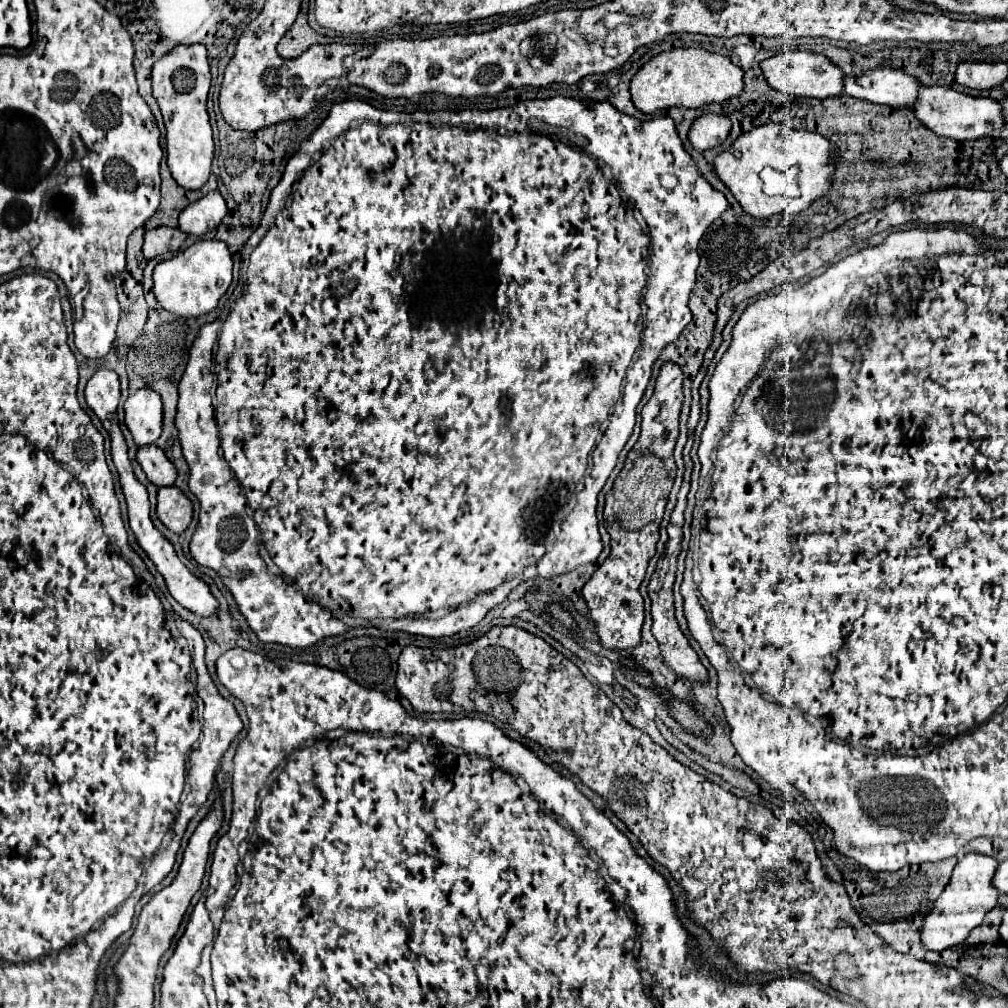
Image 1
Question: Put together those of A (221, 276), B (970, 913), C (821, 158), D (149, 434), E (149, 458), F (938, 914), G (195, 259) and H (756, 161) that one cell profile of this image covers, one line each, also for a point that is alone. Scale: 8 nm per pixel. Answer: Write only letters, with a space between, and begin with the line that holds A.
A G
B F
C H
D
E

